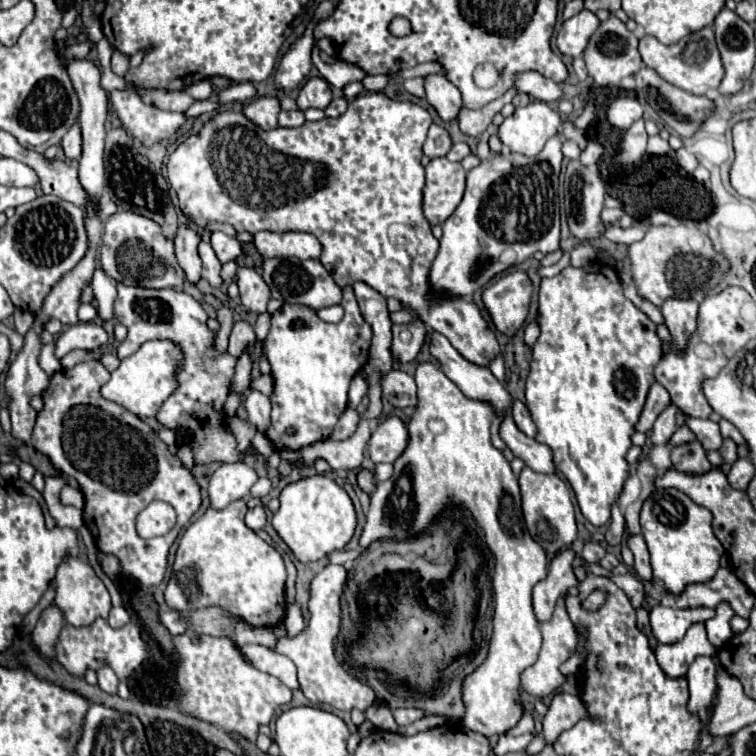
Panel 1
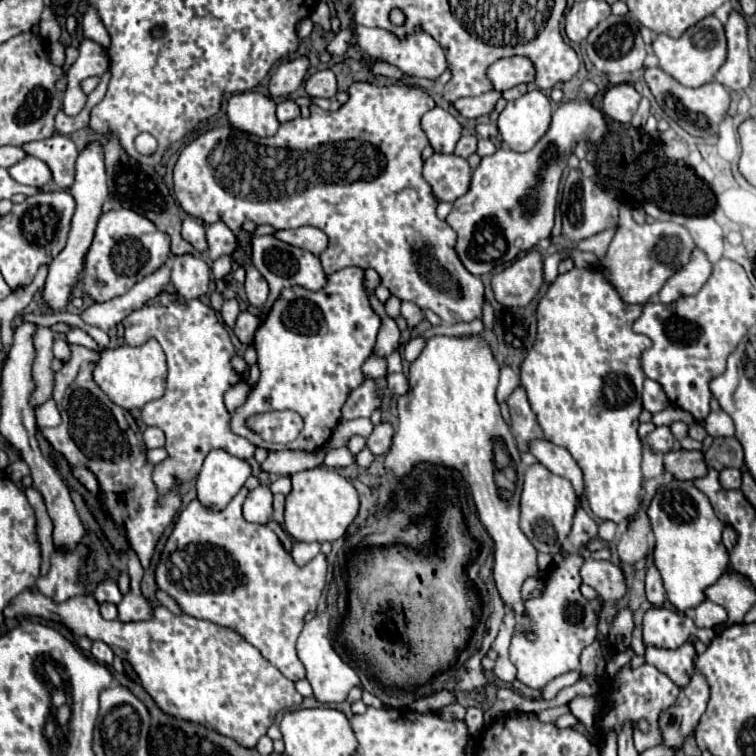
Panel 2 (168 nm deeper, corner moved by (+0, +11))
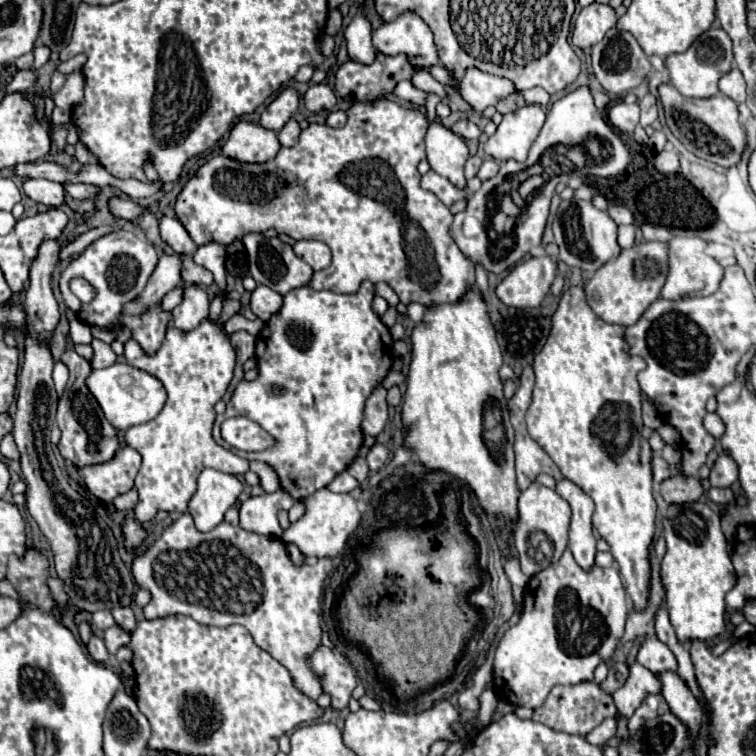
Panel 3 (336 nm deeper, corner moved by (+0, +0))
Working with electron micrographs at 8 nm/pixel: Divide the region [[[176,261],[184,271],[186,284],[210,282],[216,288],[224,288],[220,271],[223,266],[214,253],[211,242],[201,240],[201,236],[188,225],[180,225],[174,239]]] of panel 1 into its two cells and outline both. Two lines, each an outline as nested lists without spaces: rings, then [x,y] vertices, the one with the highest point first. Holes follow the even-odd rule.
[[[180,225],[174,239],[176,261],[184,271],[186,284],[202,284],[202,261],[198,255],[201,236],[188,225]]]
[[[201,240],[198,244],[198,255],[200,255],[200,261],[202,261],[202,282],[210,282],[212,286],[216,288],[224,288],[222,277],[220,277],[220,271],[223,266],[218,260],[218,257],[214,253],[211,242],[208,240]]]

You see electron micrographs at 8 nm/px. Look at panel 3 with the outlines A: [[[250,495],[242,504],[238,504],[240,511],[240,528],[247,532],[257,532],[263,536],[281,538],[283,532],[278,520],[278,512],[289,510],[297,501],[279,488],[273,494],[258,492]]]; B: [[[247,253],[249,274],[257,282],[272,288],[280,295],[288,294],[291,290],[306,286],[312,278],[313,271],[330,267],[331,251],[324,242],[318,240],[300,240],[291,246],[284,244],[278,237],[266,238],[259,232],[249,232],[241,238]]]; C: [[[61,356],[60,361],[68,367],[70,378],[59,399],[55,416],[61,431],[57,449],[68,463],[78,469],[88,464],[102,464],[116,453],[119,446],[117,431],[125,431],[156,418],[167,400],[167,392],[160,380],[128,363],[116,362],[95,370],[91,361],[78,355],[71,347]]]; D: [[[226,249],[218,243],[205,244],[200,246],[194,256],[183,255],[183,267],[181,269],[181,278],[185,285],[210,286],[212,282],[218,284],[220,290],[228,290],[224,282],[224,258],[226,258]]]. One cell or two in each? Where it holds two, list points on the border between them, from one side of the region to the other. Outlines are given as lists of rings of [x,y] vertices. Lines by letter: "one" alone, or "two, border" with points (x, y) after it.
A: one
B: two, border (293, 246), (293, 251), (313, 270)
C: two, border (93, 369), (85, 378), (85, 385), (105, 419), (117, 430)
D: two, border (194, 256), (194, 261), (206, 267), (212, 273), (215, 280)

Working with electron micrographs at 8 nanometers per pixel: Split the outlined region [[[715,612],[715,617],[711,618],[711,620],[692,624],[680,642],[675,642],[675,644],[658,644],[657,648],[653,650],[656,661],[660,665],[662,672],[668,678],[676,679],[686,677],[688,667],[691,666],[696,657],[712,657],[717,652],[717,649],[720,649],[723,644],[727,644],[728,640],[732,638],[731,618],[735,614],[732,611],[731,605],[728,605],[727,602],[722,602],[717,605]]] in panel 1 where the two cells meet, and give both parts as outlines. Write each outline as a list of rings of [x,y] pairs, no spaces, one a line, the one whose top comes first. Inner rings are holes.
[[[727,602],[717,605],[715,612],[715,617],[705,621],[705,628],[708,640],[710,640],[715,648],[720,649],[733,636],[731,618],[735,614],[732,611],[731,605],[728,605]]]
[[[705,622],[692,624],[684,638],[675,644],[658,644],[654,655],[662,672],[668,678],[686,677],[688,667],[698,656],[710,656],[717,648],[708,640]]]

